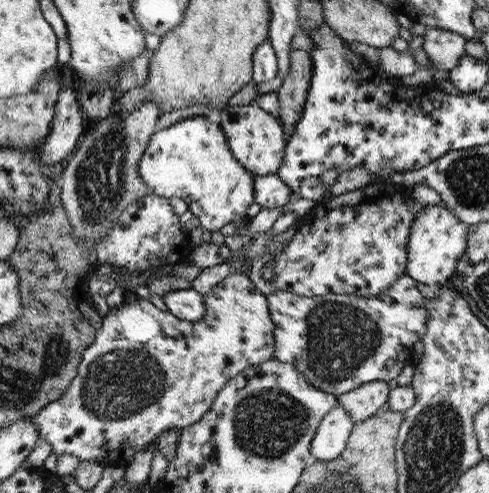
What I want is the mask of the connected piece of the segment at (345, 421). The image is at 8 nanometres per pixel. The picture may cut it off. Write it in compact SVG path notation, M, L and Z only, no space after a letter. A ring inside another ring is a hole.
M337 403L319 424L311 444L311 455L315 460L333 461L338 458L346 450L354 426L350 412Z

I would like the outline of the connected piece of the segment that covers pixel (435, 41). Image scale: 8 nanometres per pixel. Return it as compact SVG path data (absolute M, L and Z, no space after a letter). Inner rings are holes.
M427 28L423 38L421 47L433 66L448 71L458 66L464 46L467 46L464 36L444 28Z

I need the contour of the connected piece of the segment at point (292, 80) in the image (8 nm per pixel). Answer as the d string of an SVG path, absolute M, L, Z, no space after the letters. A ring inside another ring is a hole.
M298 48L290 53L290 66L283 83L276 90L280 103L278 120L288 137L302 118L312 76L312 59L308 50Z

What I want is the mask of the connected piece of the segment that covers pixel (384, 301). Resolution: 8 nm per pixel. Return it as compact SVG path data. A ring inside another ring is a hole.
M404 272L387 291L378 296L330 293L328 296L306 297L289 291L268 296L269 313L274 325L274 358L294 364L316 388L337 397L371 381L396 379L400 371L410 364L414 342L427 335L427 305L416 288L416 281Z

